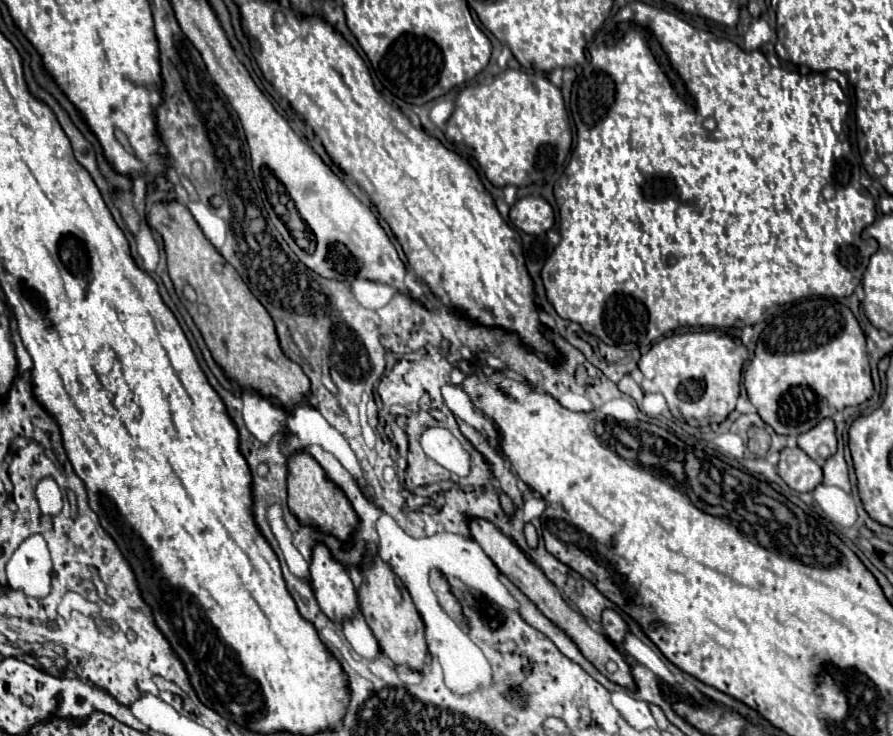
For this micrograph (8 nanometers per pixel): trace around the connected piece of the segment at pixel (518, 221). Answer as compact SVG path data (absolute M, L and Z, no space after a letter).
M535 196L519 198L509 210L509 218L519 230L535 236L545 234L555 222L553 208L549 206L549 202L545 198Z

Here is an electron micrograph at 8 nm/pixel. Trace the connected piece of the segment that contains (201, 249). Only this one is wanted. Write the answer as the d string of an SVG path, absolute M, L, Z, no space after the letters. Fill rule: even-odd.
M179 200L155 202L149 208L149 228L163 238L167 270L175 284L175 292L201 330L207 348L223 372L243 388L273 396L287 408L297 406L301 398L309 394L309 378L303 374L299 364L283 354L269 312L249 292L235 268L225 262L225 258L205 238L187 206L183 206ZM215 262L223 262L223 272L215 272ZM185 280L197 292L195 302L189 302L183 296Z

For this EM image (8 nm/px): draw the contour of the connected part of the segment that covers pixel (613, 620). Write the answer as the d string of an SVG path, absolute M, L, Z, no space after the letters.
M603 610L601 628L613 644L621 644L625 640L625 636L629 634L629 626L625 624L625 620L615 610Z

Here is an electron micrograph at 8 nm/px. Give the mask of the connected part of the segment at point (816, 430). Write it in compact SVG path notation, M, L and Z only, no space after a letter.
M831 418L821 420L821 424L813 426L809 432L797 436L797 446L815 460L825 460L835 454L835 424Z

